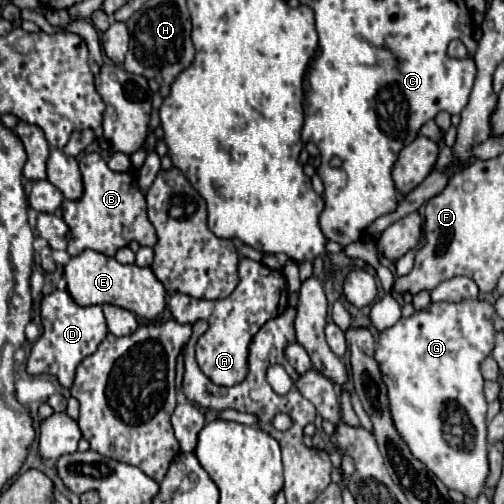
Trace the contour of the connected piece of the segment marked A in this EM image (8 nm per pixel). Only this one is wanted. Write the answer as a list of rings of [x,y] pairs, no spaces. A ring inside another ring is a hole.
[[[240,259],[240,283],[226,299],[194,299],[184,293],[172,293],[168,307],[178,323],[196,323],[198,319],[208,321],[208,331],[196,343],[198,367],[216,385],[232,387],[240,383],[248,373],[248,345],[258,329],[280,315],[280,287],[282,287],[282,313],[288,307],[288,285],[282,271],[270,269],[264,263],[252,259]]]

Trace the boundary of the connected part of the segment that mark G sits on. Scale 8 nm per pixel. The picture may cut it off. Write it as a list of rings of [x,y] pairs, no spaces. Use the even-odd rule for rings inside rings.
[[[482,299],[460,303],[432,303],[426,311],[416,311],[408,319],[400,319],[394,327],[380,333],[376,361],[388,387],[390,411],[394,425],[408,443],[412,455],[420,459],[448,489],[460,491],[464,497],[476,499],[488,477],[488,447],[486,447],[486,399],[480,361],[494,347],[494,327],[490,317],[494,307]]]

